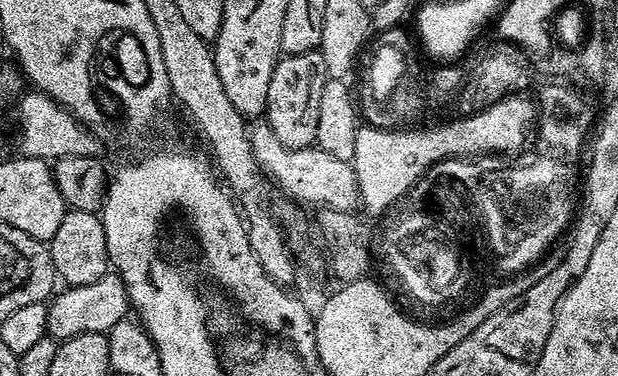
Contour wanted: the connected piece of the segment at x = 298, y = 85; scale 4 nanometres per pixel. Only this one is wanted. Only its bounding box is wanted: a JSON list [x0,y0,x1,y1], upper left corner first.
[266,50,328,148]

